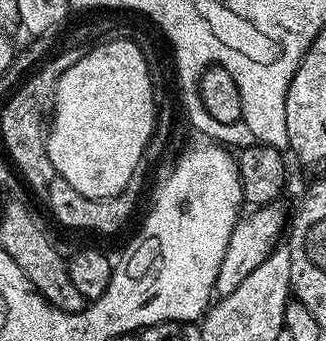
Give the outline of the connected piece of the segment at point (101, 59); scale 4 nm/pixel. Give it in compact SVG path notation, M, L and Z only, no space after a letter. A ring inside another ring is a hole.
M121 38L95 43L76 66L68 66L68 70L64 70L54 91L52 119L46 138L49 167L88 198L107 200L123 192L153 133L156 88L150 81L150 64L145 54L131 40Z

